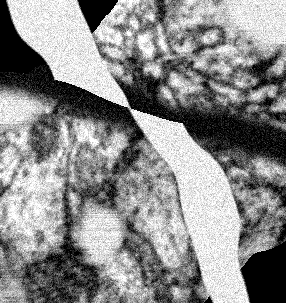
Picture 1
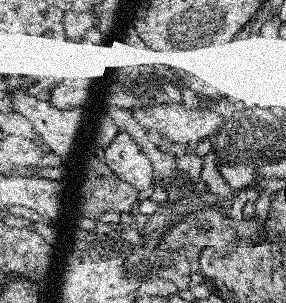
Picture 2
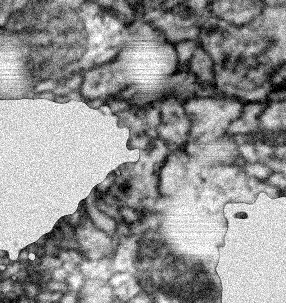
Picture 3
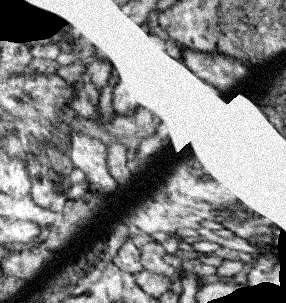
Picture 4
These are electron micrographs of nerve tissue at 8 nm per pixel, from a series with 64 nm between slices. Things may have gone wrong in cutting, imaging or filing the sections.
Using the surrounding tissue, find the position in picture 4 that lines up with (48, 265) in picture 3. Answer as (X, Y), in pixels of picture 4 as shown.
(197, 239)

